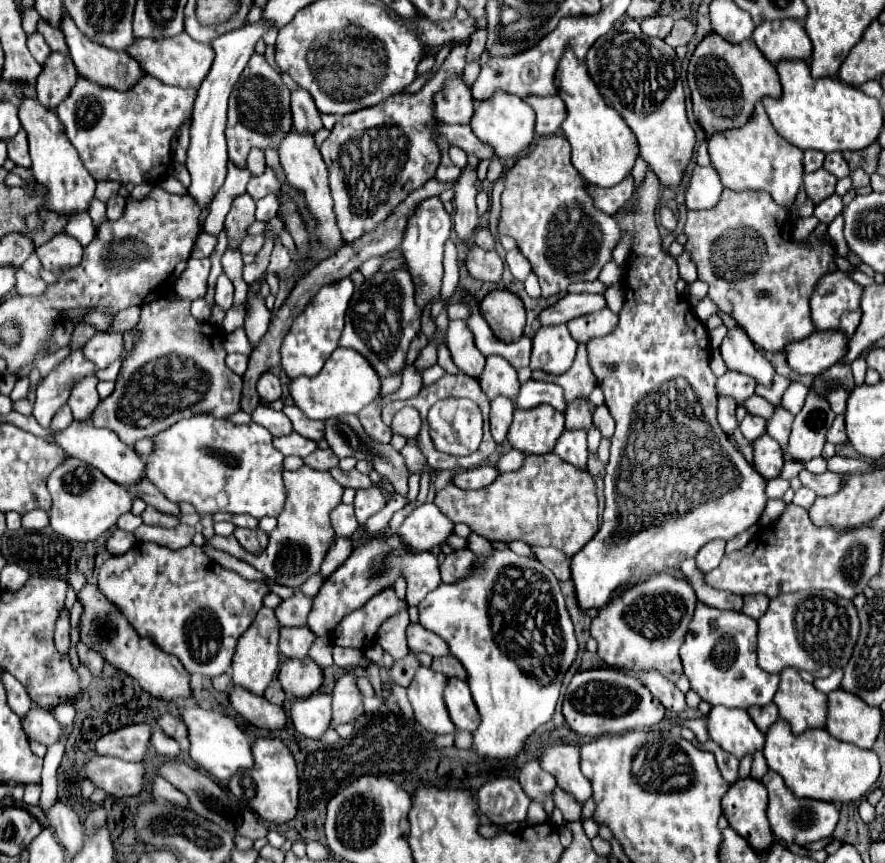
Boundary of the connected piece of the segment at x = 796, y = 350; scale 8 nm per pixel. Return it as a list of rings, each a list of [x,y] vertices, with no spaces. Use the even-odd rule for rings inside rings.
[[[816,331],[784,349],[792,371],[800,375],[820,375],[836,365],[846,353],[848,339],[838,331]]]

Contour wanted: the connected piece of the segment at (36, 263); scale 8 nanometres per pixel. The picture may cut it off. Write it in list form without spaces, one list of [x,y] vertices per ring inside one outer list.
[[[33,253],[21,266],[24,268],[24,270],[28,273],[30,273],[32,276],[36,278],[40,278],[39,272],[40,268],[42,268],[42,264],[36,255],[36,253]]]

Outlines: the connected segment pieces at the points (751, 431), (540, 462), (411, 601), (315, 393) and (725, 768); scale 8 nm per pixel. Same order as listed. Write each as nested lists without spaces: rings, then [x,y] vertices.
[[[746,415],[744,421],[740,423],[740,431],[752,443],[752,441],[756,441],[758,437],[762,437],[766,433],[766,419],[756,417],[756,415]]]
[[[554,453],[528,455],[520,471],[500,473],[486,489],[464,491],[448,483],[436,493],[434,505],[452,521],[466,523],[488,541],[524,541],[556,545],[568,557],[576,555],[598,531],[598,499],[590,473],[562,463]]]
[[[378,533],[374,537],[368,537],[364,543],[360,543],[352,555],[340,565],[320,587],[318,595],[314,597],[312,611],[308,615],[308,627],[316,637],[326,637],[336,629],[336,625],[346,617],[348,613],[362,609],[376,593],[382,593],[384,589],[390,589],[396,579],[404,577],[408,591],[406,591],[406,603],[408,607],[416,607],[432,589],[440,585],[440,571],[438,571],[438,557],[430,551],[424,553],[404,553],[400,549],[400,541],[396,541],[396,533],[384,537],[384,533]]]
[[[338,347],[332,357],[324,363],[322,371],[314,377],[298,377],[290,383],[290,395],[294,403],[310,417],[322,419],[338,417],[344,413],[358,415],[366,405],[370,405],[380,395],[380,375],[372,369],[368,359],[354,349]]]
[[[708,739],[706,743],[700,743],[700,749],[708,749],[708,751],[714,753],[716,763],[718,763],[718,769],[720,769],[722,777],[728,783],[734,783],[738,779],[738,759],[736,757],[732,757],[730,753],[726,753],[724,749],[720,749],[712,739]]]

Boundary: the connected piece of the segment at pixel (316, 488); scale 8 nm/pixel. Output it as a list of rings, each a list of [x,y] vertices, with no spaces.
[[[304,465],[298,471],[284,471],[284,491],[286,503],[278,517],[278,527],[270,533],[270,543],[264,553],[244,553],[244,547],[234,537],[214,535],[210,545],[234,555],[240,561],[250,563],[272,583],[298,589],[302,583],[306,583],[312,575],[320,571],[320,565],[328,549],[336,541],[336,533],[332,533],[330,511],[336,505],[340,505],[344,489],[328,471],[314,471],[308,465]]]

